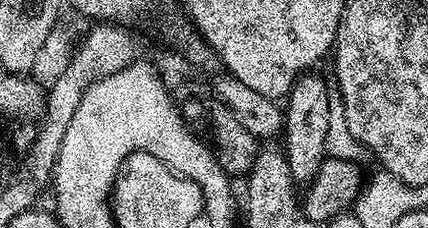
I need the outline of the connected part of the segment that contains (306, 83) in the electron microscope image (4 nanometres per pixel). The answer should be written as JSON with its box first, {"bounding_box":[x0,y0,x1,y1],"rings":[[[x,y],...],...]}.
{"bounding_box":[285,73,332,185],"rings":[[[305,73],[291,86],[291,91],[285,97],[285,146],[289,173],[295,185],[309,185],[328,154],[327,140],[331,134],[332,100],[327,97],[327,83],[316,73]]]}

